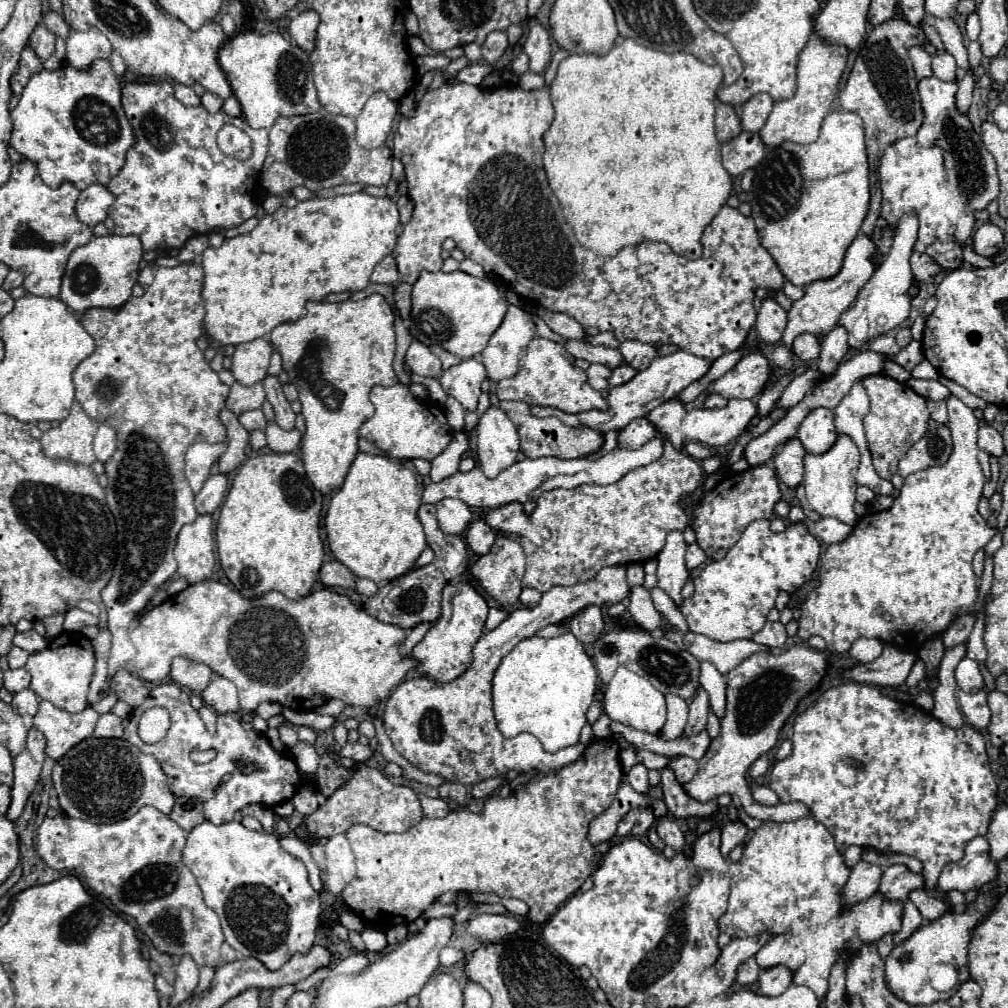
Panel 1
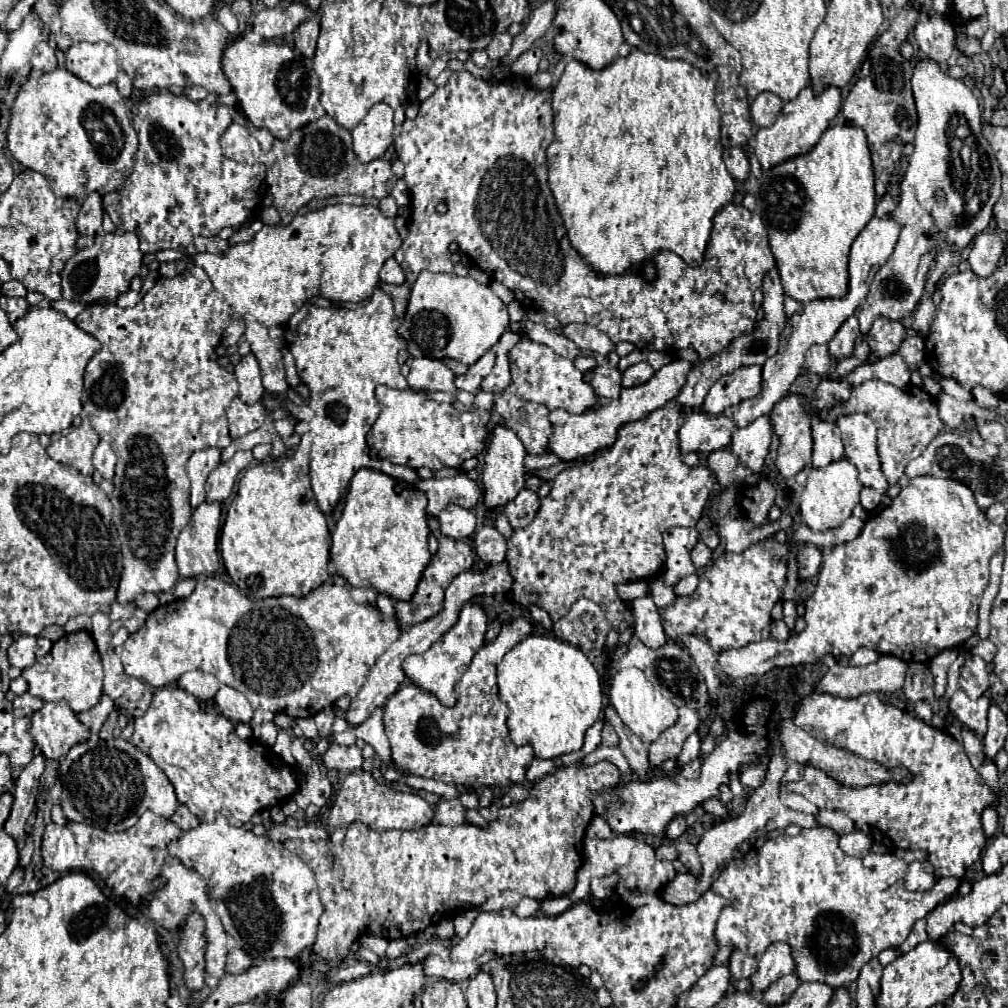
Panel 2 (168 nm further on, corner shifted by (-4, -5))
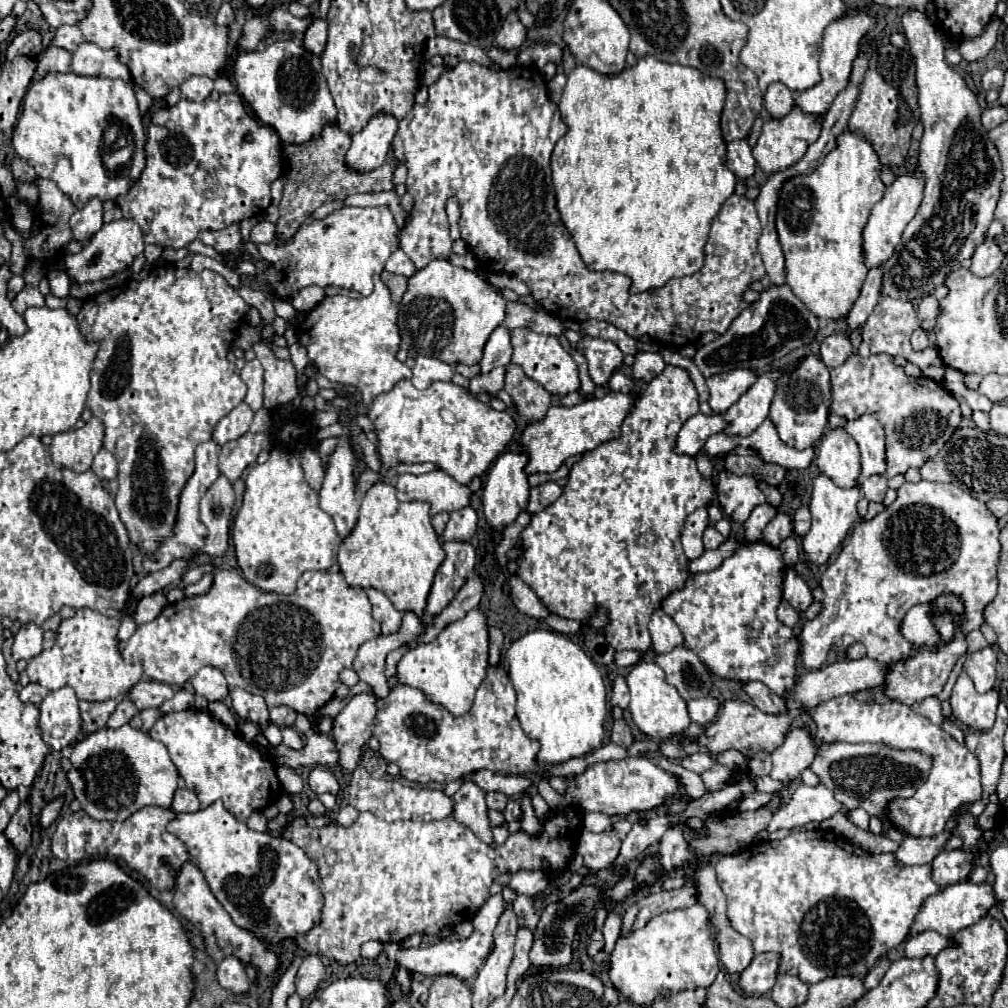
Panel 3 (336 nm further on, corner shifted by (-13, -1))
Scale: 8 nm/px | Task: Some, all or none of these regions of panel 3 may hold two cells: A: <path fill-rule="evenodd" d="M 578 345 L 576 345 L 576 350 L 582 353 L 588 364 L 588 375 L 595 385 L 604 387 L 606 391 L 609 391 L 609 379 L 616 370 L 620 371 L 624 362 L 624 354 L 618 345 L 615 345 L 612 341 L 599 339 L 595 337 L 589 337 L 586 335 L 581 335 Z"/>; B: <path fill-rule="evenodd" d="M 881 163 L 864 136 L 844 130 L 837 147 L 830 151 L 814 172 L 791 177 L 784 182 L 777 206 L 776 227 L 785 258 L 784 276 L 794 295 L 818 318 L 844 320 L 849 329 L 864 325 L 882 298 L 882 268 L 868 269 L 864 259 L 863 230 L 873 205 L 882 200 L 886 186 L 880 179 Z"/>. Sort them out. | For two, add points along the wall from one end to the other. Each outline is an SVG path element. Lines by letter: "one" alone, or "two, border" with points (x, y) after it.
A: one
B: two, border (869, 269), (861, 284), (858, 296), (844, 319)

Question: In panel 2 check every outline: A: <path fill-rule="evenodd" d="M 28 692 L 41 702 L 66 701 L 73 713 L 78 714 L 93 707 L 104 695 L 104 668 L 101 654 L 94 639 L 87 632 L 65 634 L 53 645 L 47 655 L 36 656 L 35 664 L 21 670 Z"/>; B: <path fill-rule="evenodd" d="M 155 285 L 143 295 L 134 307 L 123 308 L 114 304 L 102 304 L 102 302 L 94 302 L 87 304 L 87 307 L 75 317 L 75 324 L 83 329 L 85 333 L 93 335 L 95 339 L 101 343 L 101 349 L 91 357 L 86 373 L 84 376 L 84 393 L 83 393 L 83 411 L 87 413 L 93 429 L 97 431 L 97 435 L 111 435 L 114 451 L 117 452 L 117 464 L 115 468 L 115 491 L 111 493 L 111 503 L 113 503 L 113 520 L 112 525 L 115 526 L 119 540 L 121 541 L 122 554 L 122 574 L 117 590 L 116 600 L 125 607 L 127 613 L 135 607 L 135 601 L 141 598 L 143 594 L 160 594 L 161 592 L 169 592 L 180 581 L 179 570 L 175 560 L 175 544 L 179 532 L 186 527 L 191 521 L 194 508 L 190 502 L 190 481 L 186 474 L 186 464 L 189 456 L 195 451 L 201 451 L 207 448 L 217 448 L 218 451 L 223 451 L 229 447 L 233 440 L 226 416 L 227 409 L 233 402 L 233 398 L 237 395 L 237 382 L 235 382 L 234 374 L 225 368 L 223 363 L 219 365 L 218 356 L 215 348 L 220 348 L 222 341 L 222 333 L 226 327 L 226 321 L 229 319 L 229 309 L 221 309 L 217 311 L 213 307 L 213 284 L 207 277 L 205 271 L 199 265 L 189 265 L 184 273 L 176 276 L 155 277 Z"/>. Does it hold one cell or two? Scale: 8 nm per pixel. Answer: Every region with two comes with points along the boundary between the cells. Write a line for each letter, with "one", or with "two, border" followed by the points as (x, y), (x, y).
A: one
B: one

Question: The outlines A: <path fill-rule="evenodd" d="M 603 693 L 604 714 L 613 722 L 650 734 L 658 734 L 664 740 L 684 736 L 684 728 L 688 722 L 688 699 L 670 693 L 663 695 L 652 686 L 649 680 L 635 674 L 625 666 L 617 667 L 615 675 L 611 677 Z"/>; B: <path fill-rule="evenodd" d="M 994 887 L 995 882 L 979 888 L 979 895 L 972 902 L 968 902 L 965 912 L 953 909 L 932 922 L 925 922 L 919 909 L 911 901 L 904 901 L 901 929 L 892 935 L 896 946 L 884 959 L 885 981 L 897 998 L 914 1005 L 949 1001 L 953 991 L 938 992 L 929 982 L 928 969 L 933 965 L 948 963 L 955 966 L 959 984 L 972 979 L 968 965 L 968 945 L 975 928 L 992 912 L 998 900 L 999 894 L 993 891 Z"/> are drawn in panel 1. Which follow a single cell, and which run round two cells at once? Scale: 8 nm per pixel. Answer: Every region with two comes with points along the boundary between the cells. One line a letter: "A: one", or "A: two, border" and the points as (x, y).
A: two, border (664, 695), (665, 720), (658, 734)
B: two, border (925, 922), (900, 943), (895, 944)

